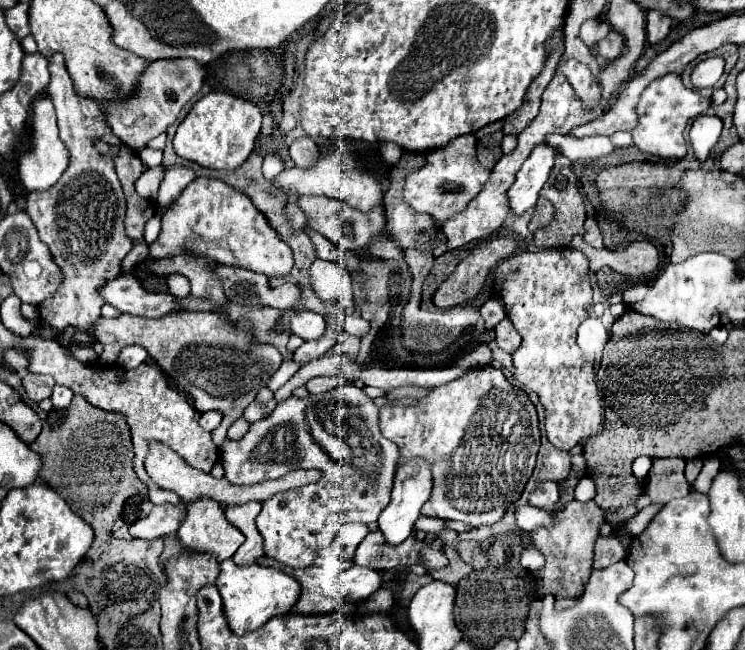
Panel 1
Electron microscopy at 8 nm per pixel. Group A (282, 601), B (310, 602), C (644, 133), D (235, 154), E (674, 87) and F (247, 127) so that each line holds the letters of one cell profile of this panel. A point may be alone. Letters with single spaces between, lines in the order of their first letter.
A
B
C E
D F

